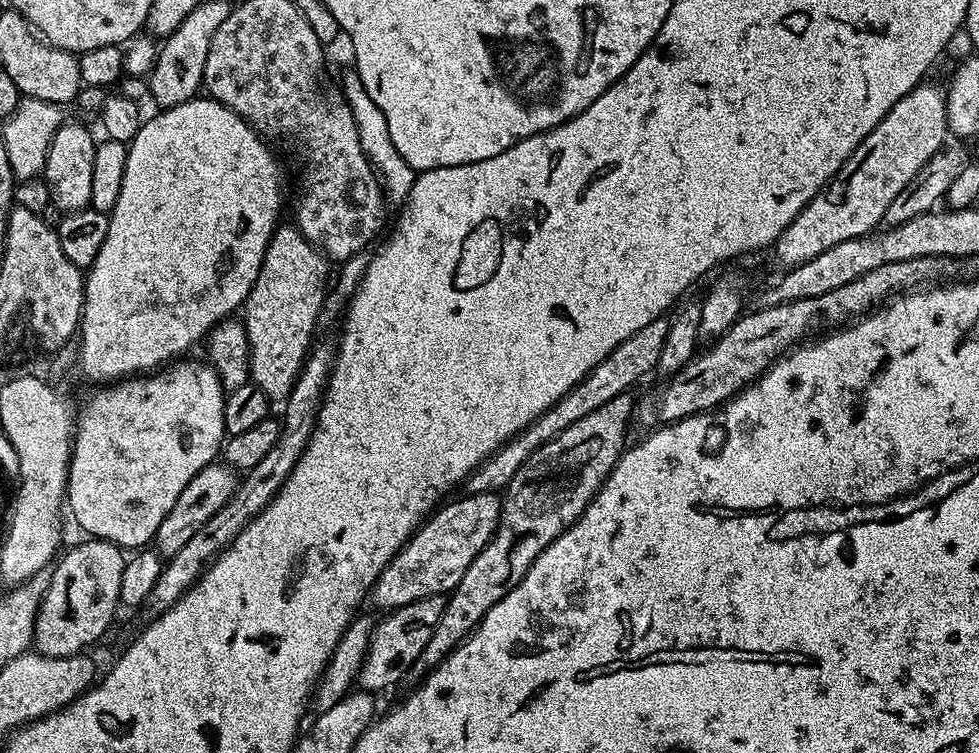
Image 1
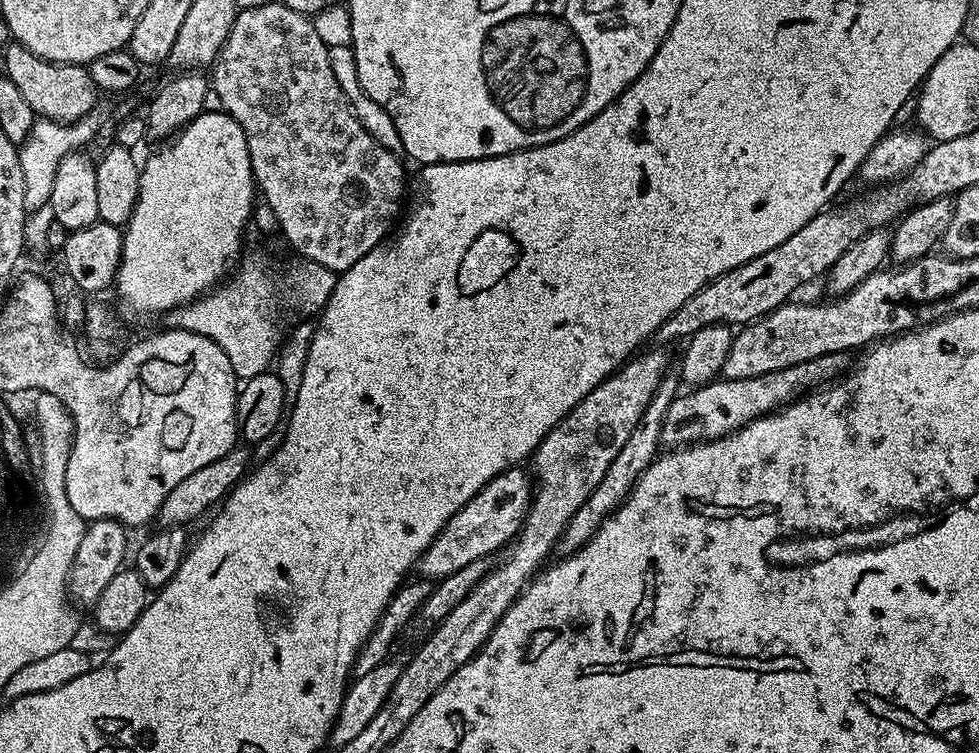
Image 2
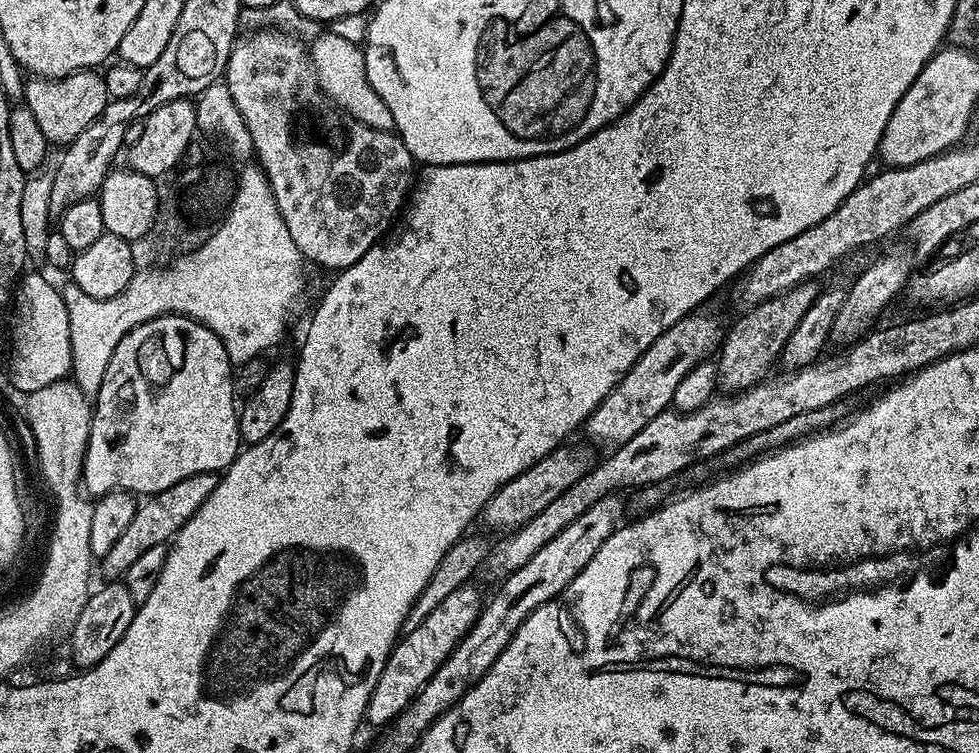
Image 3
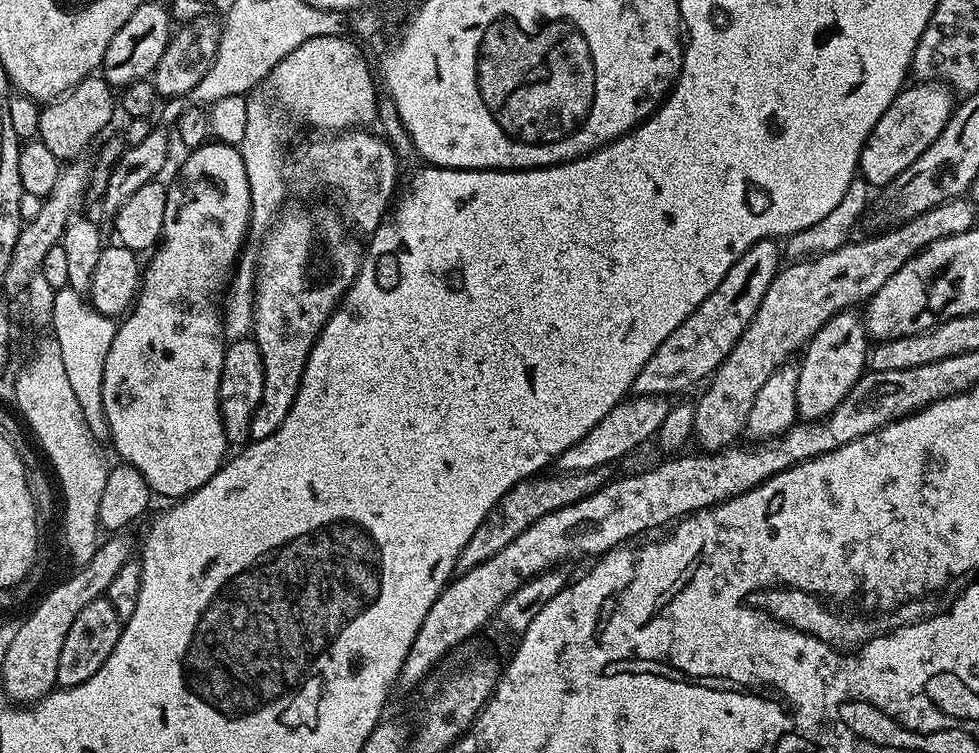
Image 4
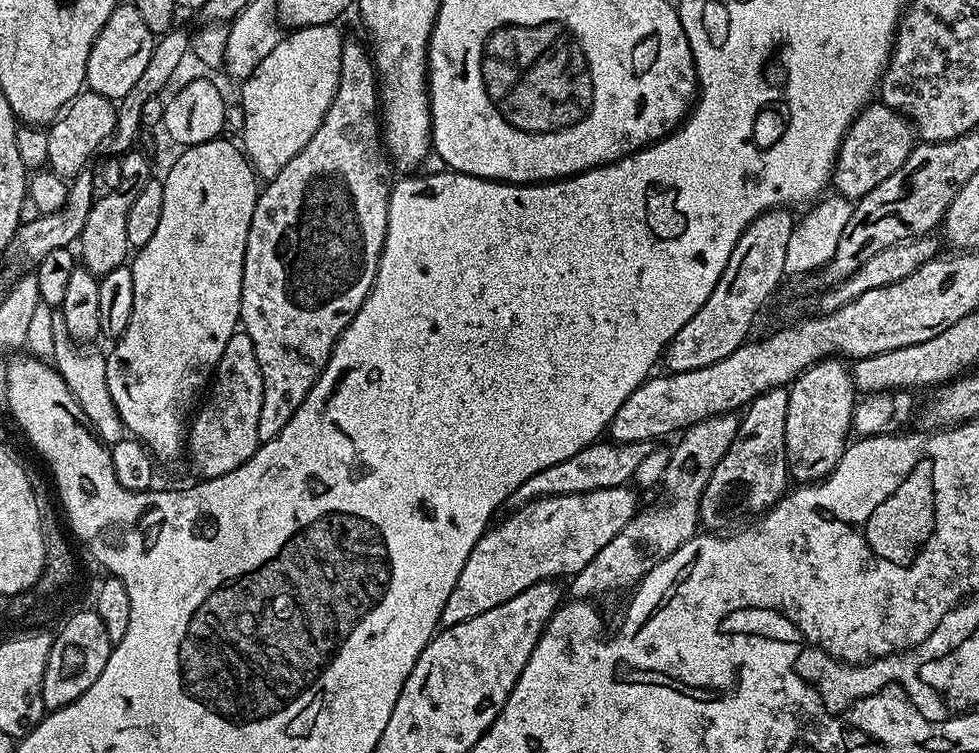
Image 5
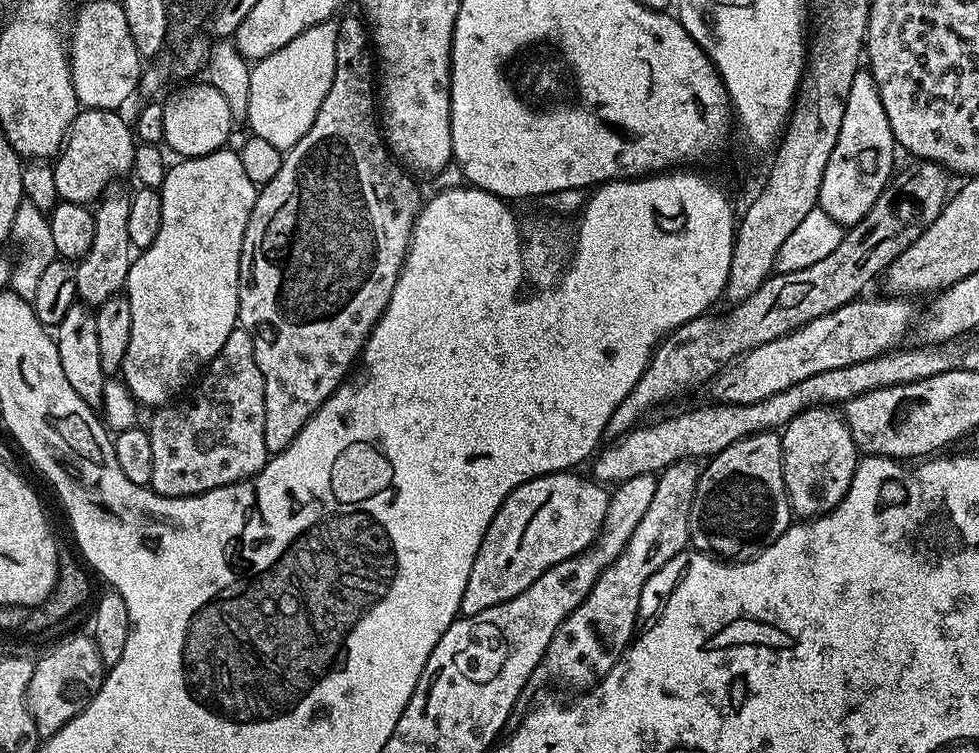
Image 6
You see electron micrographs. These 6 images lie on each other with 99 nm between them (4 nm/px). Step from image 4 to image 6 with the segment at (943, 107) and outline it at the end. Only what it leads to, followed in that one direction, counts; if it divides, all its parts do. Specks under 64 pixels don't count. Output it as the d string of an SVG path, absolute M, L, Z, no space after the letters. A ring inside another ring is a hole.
M858 71L844 103L842 130L838 134L838 142L834 142L834 154L830 154L830 162L826 162L826 170L822 174L818 207L842 226L857 224L874 202L878 202L878 194L882 194L892 179L897 167L896 152L898 145L890 130L890 118L886 118L872 73Z

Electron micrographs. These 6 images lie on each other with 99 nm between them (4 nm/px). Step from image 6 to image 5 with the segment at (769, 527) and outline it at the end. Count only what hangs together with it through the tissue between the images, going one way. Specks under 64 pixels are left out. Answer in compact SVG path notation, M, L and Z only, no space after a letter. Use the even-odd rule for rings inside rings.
M787 387L764 392L758 399L747 405L746 411L740 416L738 434L734 438L734 442L730 442L730 450L726 450L726 454L722 454L722 462L718 462L718 466L714 466L714 474L710 474L710 482L706 482L706 490L700 495L700 523L705 529L728 530L736 526L731 526L731 524L736 524L739 520L747 521L749 518L759 517L768 509L775 507L781 496L789 491L790 473L786 442L784 441L787 405Z

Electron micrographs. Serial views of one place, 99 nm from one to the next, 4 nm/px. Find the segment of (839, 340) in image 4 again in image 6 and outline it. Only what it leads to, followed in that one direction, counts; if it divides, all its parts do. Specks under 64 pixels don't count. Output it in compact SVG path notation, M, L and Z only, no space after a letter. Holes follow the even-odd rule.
M832 406L807 408L784 425L780 445L784 447L784 481L793 513L815 518L834 511L850 490L858 463L858 449L843 415Z

